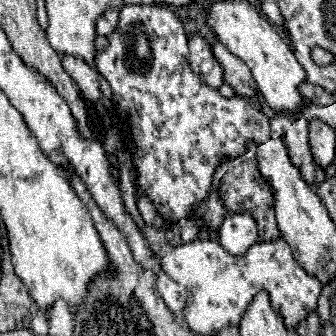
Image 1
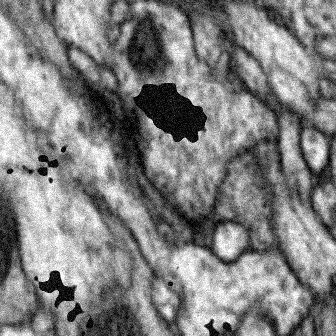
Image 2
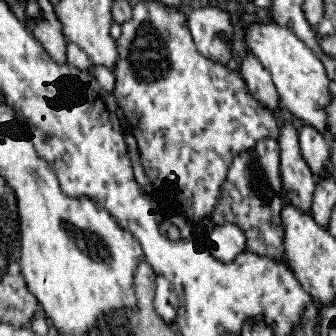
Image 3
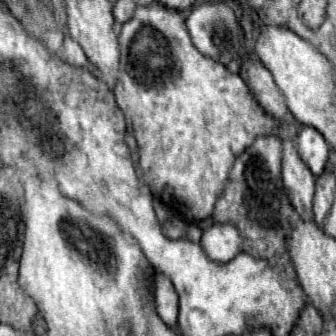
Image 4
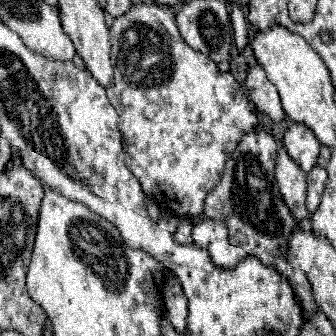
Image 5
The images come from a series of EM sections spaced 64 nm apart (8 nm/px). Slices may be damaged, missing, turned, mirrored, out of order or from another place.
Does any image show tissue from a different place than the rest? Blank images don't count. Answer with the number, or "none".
none

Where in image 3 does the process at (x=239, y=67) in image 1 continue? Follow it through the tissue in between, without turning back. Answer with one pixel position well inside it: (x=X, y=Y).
(x=257, y=77)

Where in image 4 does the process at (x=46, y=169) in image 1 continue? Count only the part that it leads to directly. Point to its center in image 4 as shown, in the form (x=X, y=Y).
(x=82, y=269)

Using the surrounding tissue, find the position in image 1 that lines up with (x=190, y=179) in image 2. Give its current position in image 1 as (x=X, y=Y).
(x=184, y=186)

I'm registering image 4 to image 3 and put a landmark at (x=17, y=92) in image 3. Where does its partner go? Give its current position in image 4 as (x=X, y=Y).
(x=17, y=92)

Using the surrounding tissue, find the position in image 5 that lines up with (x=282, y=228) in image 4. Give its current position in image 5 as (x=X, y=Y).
(x=273, y=224)

